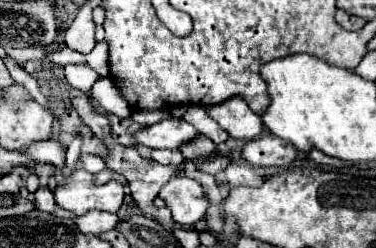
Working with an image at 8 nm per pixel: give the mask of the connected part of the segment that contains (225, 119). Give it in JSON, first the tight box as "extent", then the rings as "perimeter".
{"extent":[205,97,263,139],"perimeter":[[[233,97],[223,101],[223,105],[205,107],[211,119],[215,119],[231,137],[235,139],[253,139],[263,131],[263,121],[257,113],[251,111],[243,97]]]}

